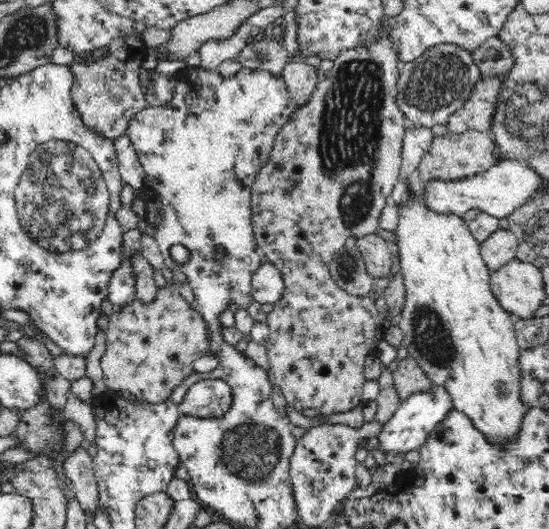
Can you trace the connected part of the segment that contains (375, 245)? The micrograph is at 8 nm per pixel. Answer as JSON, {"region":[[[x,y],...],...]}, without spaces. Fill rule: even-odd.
{"region":[[[367,234],[356,241],[356,246],[362,254],[369,275],[374,278],[389,277],[395,250],[385,234]]]}

